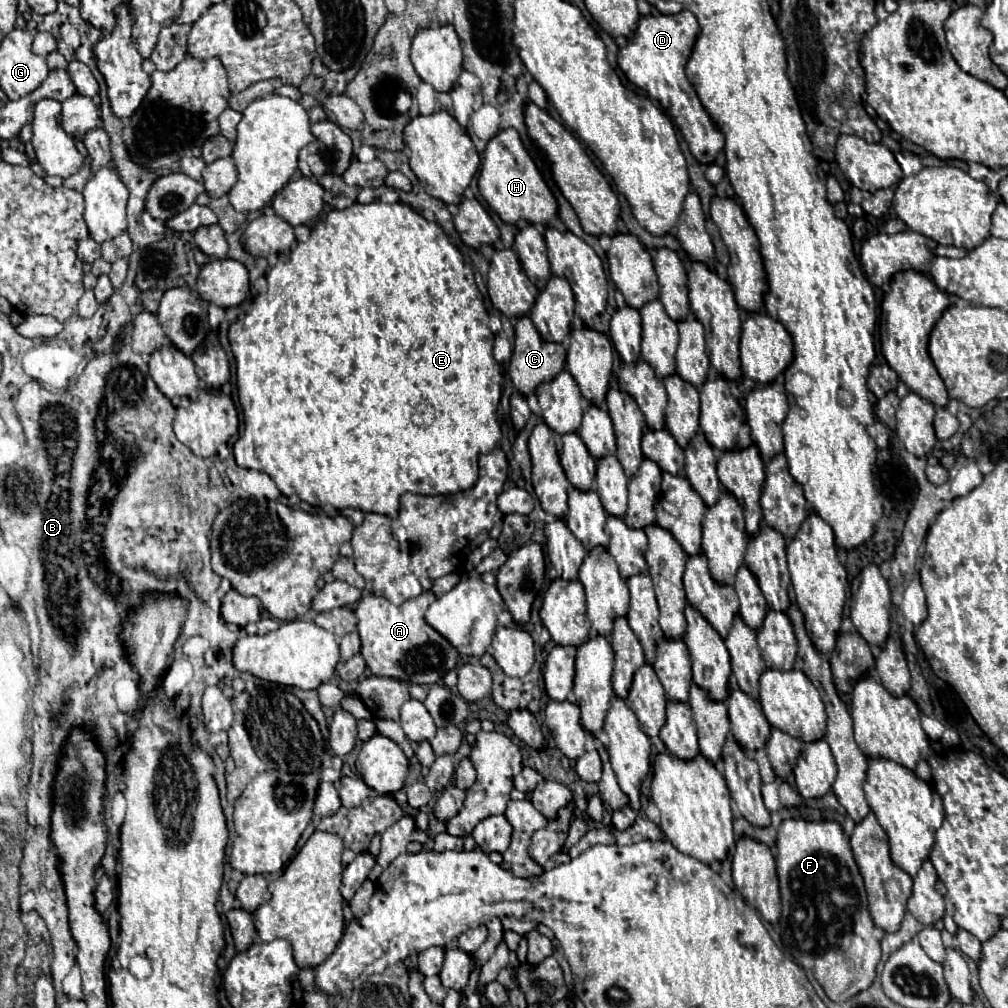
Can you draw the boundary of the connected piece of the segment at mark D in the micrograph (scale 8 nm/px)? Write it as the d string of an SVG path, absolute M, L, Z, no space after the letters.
M680 11L678 15L654 13L650 17L642 17L626 47L618 51L618 67L632 85L644 89L650 95L650 99L660 103L660 107L666 111L666 115L672 119L675 127L678 127L678 131L686 139L690 153L700 163L712 163L718 151L724 147L724 135L702 107L694 87L688 83L684 75L684 67L690 57L696 35L698 23L690 11Z

